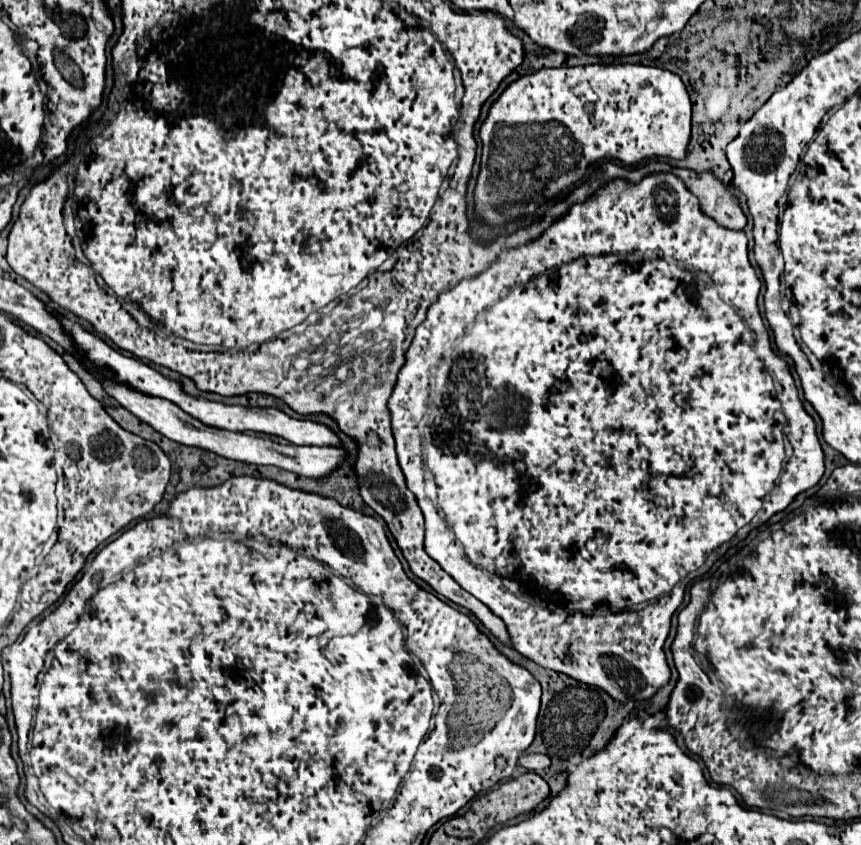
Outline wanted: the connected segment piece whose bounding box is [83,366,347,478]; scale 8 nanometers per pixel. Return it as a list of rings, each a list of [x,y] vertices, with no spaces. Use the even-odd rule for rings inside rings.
[[[83,366],[93,378],[97,378],[103,386],[103,390],[115,398],[123,408],[127,408],[131,414],[135,414],[139,420],[143,420],[145,424],[149,424],[151,428],[155,428],[159,434],[167,436],[169,440],[175,440],[179,444],[185,446],[197,446],[209,452],[215,452],[223,458],[231,458],[231,460],[239,460],[239,462],[249,462],[249,464],[271,464],[277,466],[281,470],[289,470],[295,472],[299,476],[305,478],[325,478],[329,474],[333,474],[337,468],[341,468],[341,464],[347,460],[347,452],[341,448],[333,448],[333,446],[295,446],[295,444],[277,444],[259,436],[247,436],[241,432],[227,432],[227,430],[219,430],[219,428],[211,428],[205,426],[203,422],[199,422],[197,418],[193,418],[191,414],[183,412],[177,404],[165,400],[165,398],[153,398],[149,394],[143,394],[123,382],[117,382],[111,368],[103,366],[103,368],[89,368]]]

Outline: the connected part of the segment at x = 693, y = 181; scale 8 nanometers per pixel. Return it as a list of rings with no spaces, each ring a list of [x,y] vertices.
[[[675,168],[675,174],[685,182],[687,190],[699,198],[701,212],[729,230],[743,230],[747,220],[723,184],[711,172],[691,172]]]

